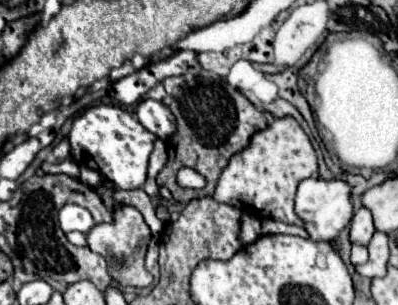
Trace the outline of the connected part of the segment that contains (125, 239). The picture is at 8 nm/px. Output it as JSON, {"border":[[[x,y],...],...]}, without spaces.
{"border":[[[121,204],[113,210],[113,222],[95,224],[87,232],[87,246],[109,260],[109,272],[115,276],[111,258],[127,260],[137,250],[141,238],[149,238],[149,228],[141,212]]]}

